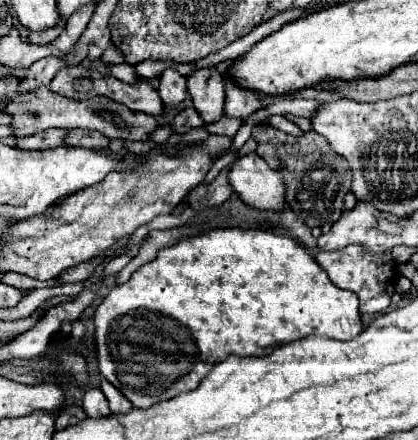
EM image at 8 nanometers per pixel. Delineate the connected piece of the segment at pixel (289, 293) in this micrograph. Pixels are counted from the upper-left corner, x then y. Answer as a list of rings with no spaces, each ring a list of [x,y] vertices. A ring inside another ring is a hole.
[[[215,228],[167,246],[155,260],[133,272],[125,284],[113,286],[95,310],[99,372],[125,396],[139,396],[157,372],[157,398],[129,398],[135,408],[149,408],[179,392],[197,388],[207,372],[231,354],[263,356],[277,346],[311,334],[349,340],[359,332],[361,316],[355,292],[337,288],[293,238],[259,228]],[[153,332],[157,332],[157,368],[149,362],[155,354]]]

